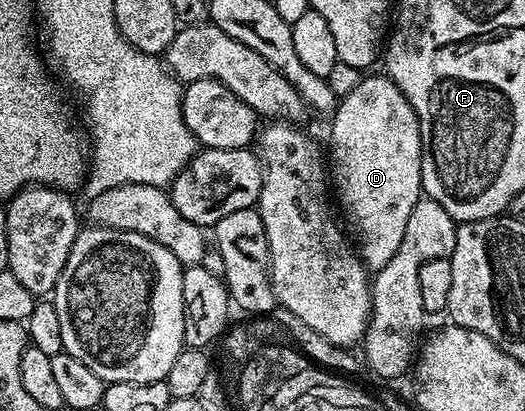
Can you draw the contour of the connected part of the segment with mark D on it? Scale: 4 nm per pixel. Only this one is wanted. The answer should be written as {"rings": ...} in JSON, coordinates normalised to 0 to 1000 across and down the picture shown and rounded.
{"rings":[[[724,182],[699,187],[693,197],[680,200],[661,229],[653,226],[627,297],[630,297],[627,401],[634,414],[634,460],[642,472],[642,499],[650,518],[653,506],[651,526],[657,538],[661,526],[659,545],[665,557],[669,545],[672,596],[684,628],[691,633],[701,657],[718,659],[733,650],[733,640],[741,640],[749,620],[756,620],[764,582],[771,574],[771,543],[787,504],[802,484],[806,350],[798,292],[779,241],[771,241],[764,212],[756,212],[756,202],[749,202],[743,187]]]}

